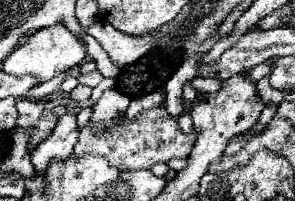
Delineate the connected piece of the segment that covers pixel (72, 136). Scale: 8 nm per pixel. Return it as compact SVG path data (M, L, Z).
M63 114L59 118L57 128L53 130L53 134L47 138L47 142L41 144L41 148L37 148L31 154L33 166L35 170L43 172L47 170L51 158L57 160L67 160L75 148L79 140L79 126L77 126L77 116L75 114Z

